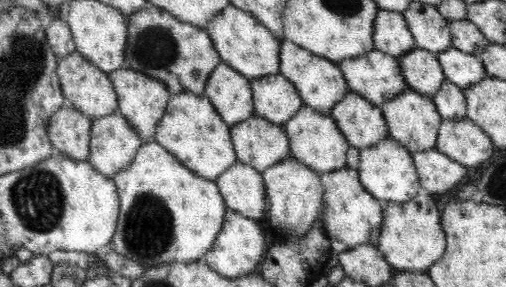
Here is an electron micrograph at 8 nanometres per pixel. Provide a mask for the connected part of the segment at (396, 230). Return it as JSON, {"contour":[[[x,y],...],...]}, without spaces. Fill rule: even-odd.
{"contour":[[[421,191],[408,203],[383,203],[381,236],[378,245],[391,267],[397,271],[428,271],[429,267],[445,253],[446,236],[442,229],[441,217],[433,195]]]}

